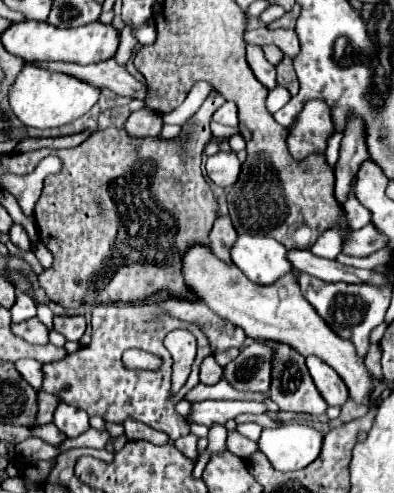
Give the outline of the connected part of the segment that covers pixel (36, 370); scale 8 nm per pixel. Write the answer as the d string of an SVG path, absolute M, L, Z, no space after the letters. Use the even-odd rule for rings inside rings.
M18 360L16 362L16 370L22 374L22 378L34 388L40 390L42 384L42 364L38 360Z

